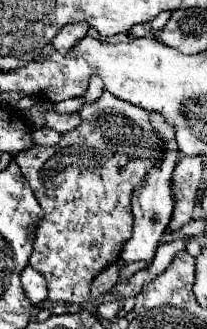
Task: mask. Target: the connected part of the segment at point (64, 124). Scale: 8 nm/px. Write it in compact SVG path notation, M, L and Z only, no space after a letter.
M53 109L45 111L45 123L49 129L55 129L59 133L65 133L65 131L71 131L73 127L77 127L79 123L79 115L77 113L71 113L71 115L61 115Z

